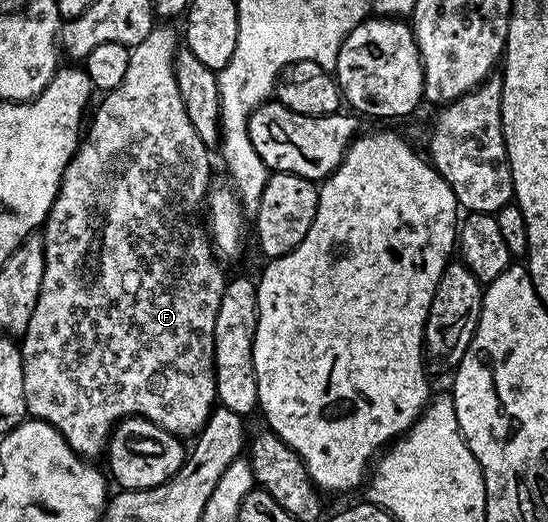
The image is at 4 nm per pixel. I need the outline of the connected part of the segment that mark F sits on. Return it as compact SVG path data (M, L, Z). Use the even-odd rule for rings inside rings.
M157 24L150 35L142 39L142 43L131 46L132 54L130 64L126 66L126 79L122 79L118 87L107 90L101 96L104 98L101 99L92 122L91 117L87 122L86 132L76 147L72 162L64 169L60 190L42 226L44 274L42 287L38 291L38 303L34 303L34 315L30 315L30 323L19 342L28 417L53 425L70 443L74 452L85 459L96 459L99 453L101 456L107 450L113 429L124 417L145 417L158 423L158 427L170 431L175 437L192 439L209 424L211 417L208 416L212 413L212 405L217 404L216 371L212 368L214 319L218 319L218 303L222 299L226 274L219 265L221 262L210 244L210 233L202 224L201 217L210 192L208 180L212 177L212 161L208 158L209 146L198 139L198 131L194 131L194 123L190 123L190 115L186 115L186 107L178 91L178 83L174 77L178 33L168 25L171 24Z

